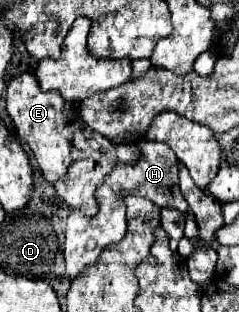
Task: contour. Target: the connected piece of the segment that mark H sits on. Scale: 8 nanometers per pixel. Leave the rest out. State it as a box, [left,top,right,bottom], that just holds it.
[65,140,187,280]

